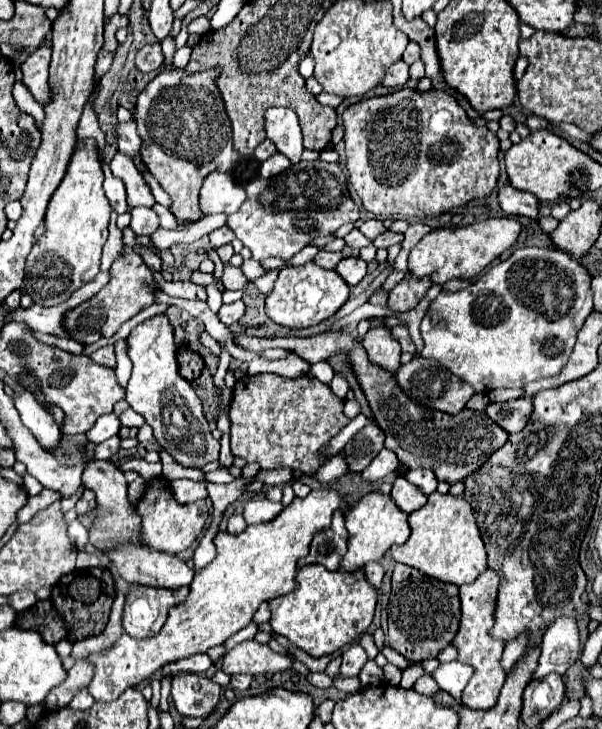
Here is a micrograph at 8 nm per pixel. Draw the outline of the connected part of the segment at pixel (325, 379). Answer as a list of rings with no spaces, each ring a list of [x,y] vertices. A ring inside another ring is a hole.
[[[322,361],[322,363],[316,363],[316,365],[312,365],[312,367],[310,367],[310,375],[312,375],[312,377],[316,377],[318,381],[322,381],[322,383],[330,385],[330,381],[332,381],[332,377],[334,377],[334,371],[332,371],[330,363]]]

